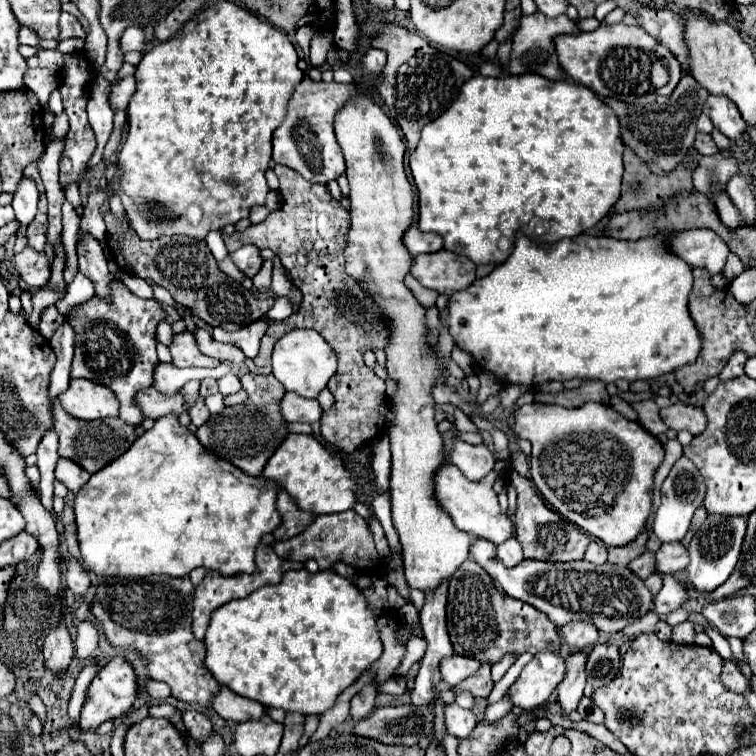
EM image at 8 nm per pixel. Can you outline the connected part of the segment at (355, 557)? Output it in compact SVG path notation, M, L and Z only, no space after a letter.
M354 509L332 513L332 515L320 515L300 535L288 541L274 541L272 549L278 553L278 557L284 557L284 559L294 559L294 561L316 559L320 569L330 569L334 563L340 563L340 561L356 569L368 569L368 571L382 569L382 559L374 547L374 539L366 525L366 519L360 517Z

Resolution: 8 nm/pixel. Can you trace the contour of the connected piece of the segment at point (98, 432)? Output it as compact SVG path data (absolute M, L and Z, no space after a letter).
M54 403L54 429L60 437L60 449L58 455L76 461L78 465L82 465L88 473L96 473L98 469L102 469L104 465L108 465L110 461L114 461L116 457L120 457L136 439L134 435L134 427L126 425L124 421L120 421L118 417L108 417L104 421L78 421L72 419L70 415L66 415L60 407L60 403Z

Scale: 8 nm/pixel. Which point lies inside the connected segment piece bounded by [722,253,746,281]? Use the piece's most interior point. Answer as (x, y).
(734, 266)

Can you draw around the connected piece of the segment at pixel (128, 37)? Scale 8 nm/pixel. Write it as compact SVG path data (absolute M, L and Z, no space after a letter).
M130 27L130 29L122 35L120 47L122 47L124 53L128 53L128 51L142 51L142 49L146 47L144 31L142 31L142 29L136 29L136 27Z

